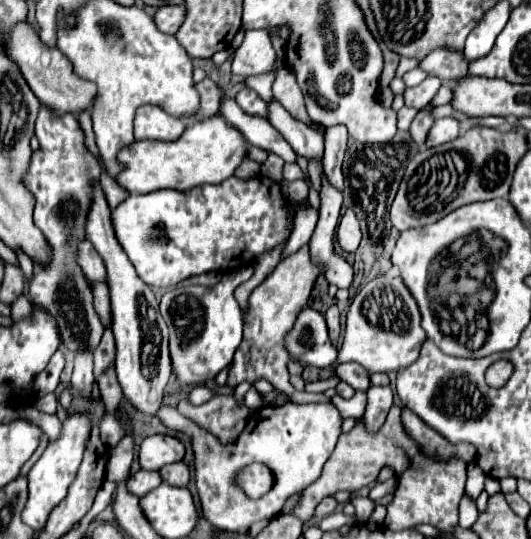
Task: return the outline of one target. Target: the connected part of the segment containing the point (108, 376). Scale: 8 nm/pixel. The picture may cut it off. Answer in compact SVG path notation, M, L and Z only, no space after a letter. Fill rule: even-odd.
M114 364L106 372L102 372L102 376L98 378L98 388L100 388L102 400L106 404L106 410L114 410L122 400L122 390L120 390L120 384L116 380Z

